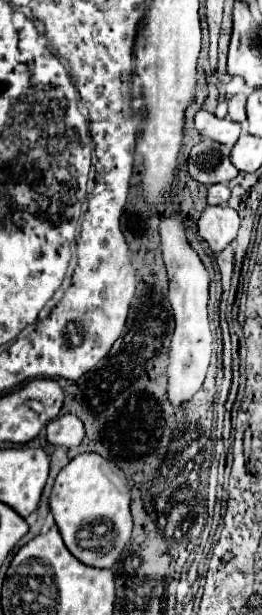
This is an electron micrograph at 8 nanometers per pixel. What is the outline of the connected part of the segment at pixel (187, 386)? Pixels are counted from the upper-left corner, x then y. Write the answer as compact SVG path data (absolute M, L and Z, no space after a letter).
M181 215L167 217L165 221L161 221L159 233L161 233L161 245L163 245L163 259L165 259L167 275L169 275L169 303L171 303L173 319L175 319L175 331L171 337L169 365L167 365L167 377L169 377L167 397L173 407L179 407L191 401L191 397L203 385L203 379L213 355L213 337L211 337L209 317L207 317L209 273L187 241Z

